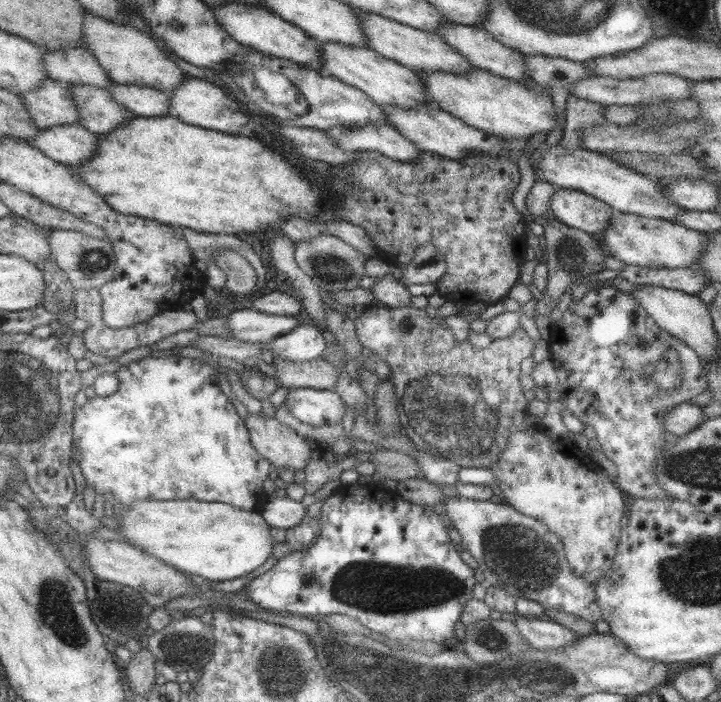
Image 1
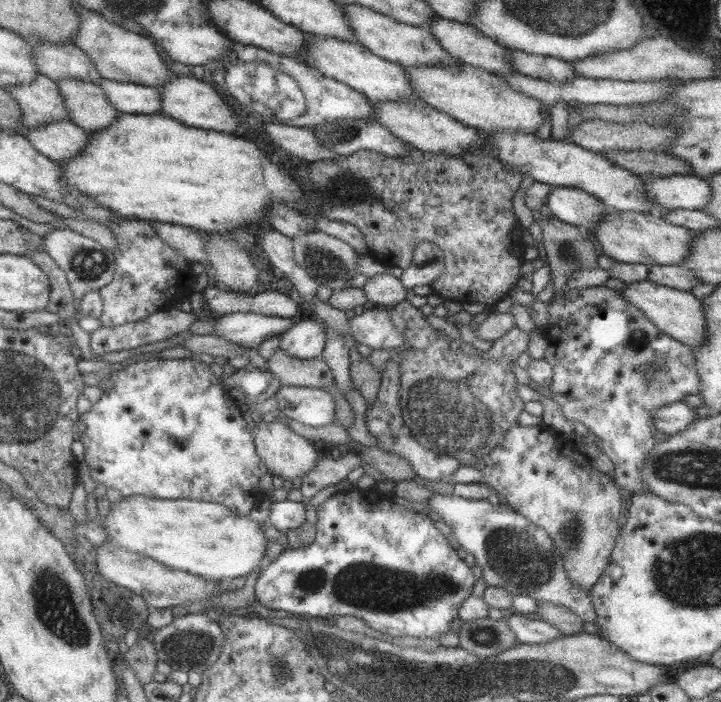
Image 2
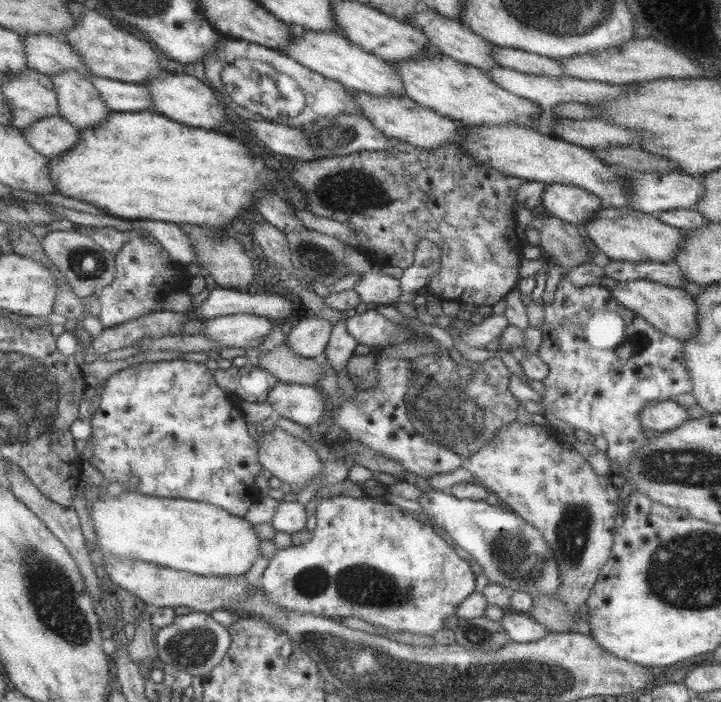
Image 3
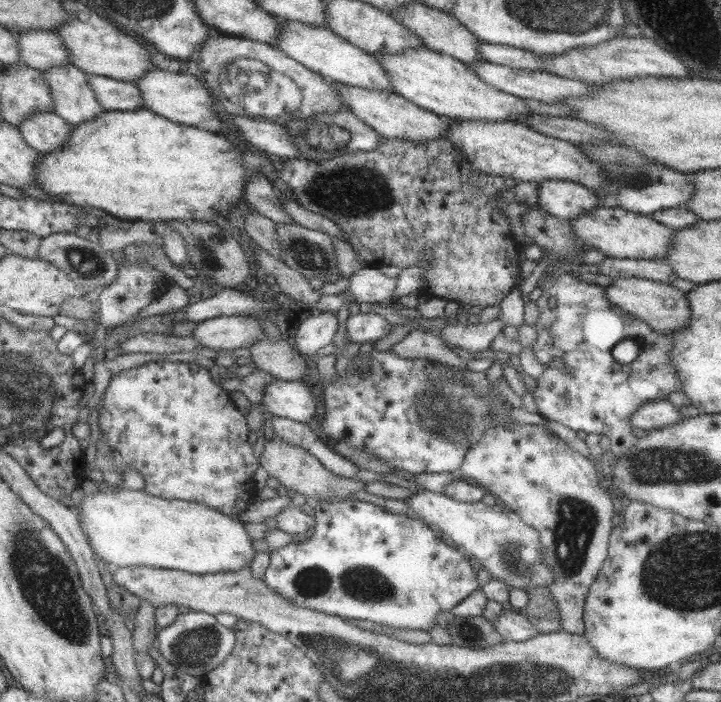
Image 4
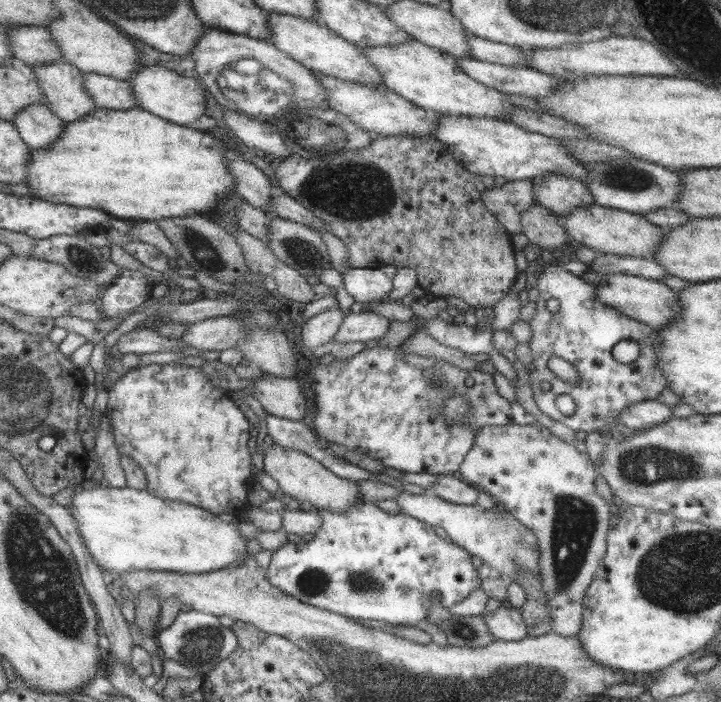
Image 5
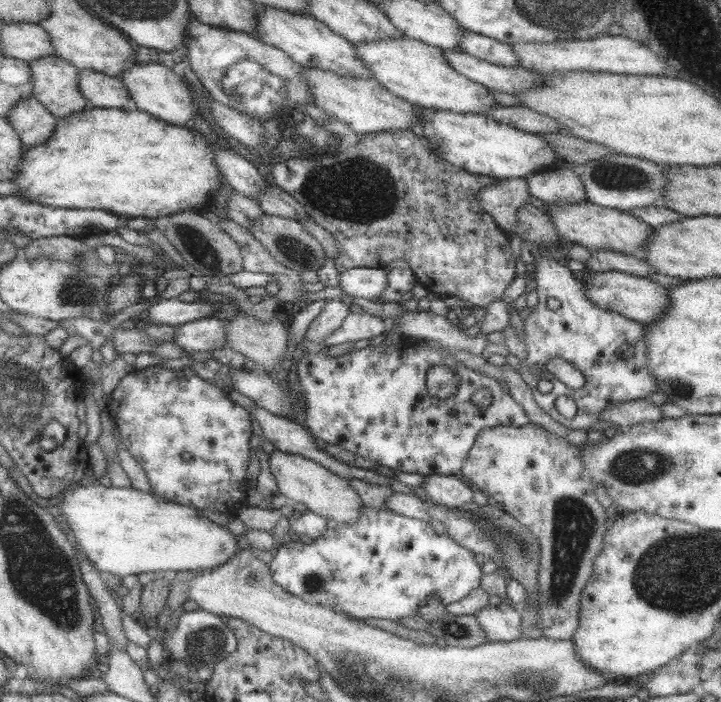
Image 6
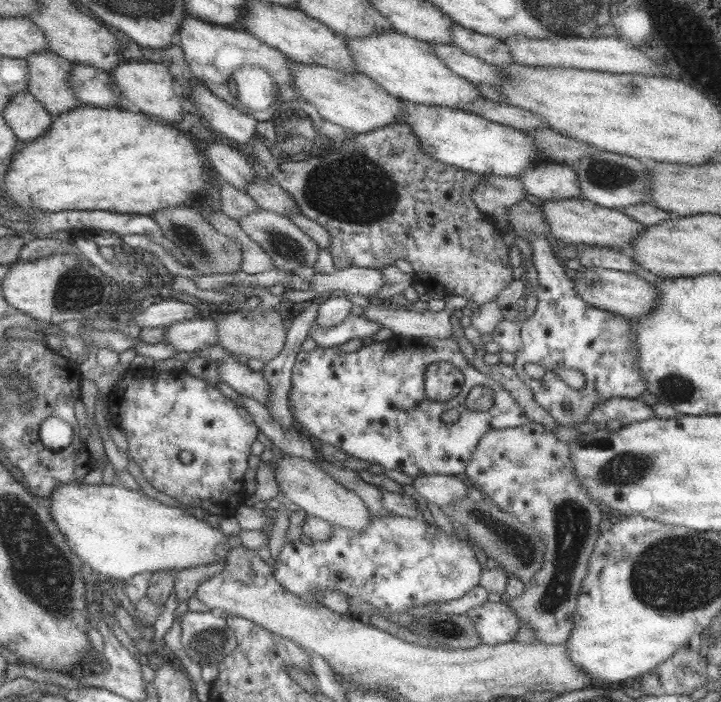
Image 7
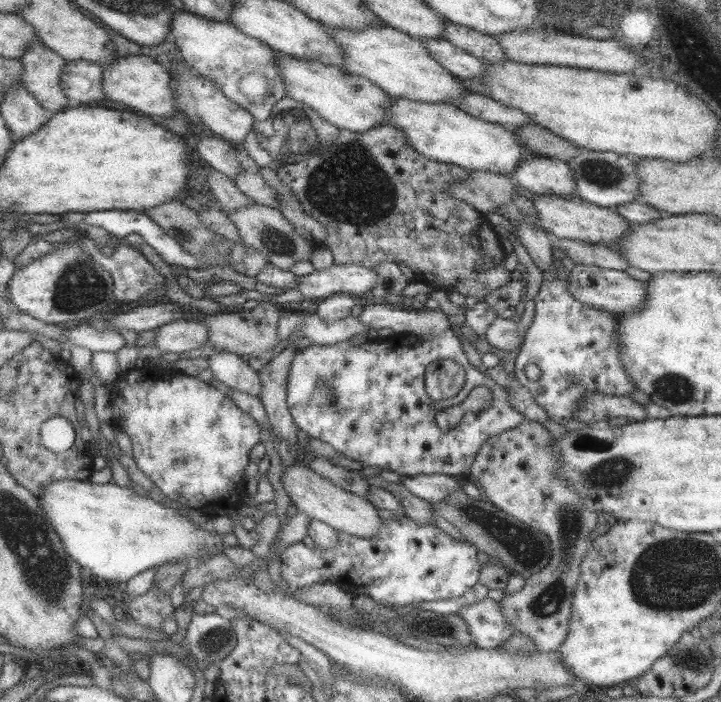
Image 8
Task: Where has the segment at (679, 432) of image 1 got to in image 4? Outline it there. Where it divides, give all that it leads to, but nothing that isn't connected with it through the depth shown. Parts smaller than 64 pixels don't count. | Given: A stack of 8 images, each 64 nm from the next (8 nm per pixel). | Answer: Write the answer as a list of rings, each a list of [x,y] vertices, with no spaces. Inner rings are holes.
[[[657,400],[657,402],[645,402],[641,404],[631,416],[629,416],[629,424],[633,428],[641,428],[641,430],[657,430],[663,428],[667,424],[673,424],[677,420],[681,420],[683,416],[677,412],[679,408],[675,408],[673,404],[669,404],[667,400]]]

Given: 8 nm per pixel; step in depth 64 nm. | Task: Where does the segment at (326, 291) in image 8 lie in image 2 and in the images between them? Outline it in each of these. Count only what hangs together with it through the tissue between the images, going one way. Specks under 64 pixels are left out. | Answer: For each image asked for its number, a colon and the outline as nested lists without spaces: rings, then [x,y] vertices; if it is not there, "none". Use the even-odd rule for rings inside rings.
2: [[[389,272],[367,278],[361,292],[367,302],[387,306],[387,308],[397,308],[401,302],[407,302],[405,298],[409,296],[409,292],[403,288],[399,278],[391,276]]]
3: [[[367,270],[363,274],[357,274],[357,284],[353,286],[353,292],[357,294],[359,302],[365,306],[367,304],[395,306],[401,296],[399,280],[379,270]]]
4: [[[361,268],[353,272],[347,282],[347,294],[355,304],[389,304],[393,302],[393,290],[397,286],[395,278],[387,278],[379,268]]]
5: [[[351,268],[341,278],[345,292],[359,304],[385,302],[393,286],[381,268]]]
6: [[[349,268],[345,272],[337,272],[337,288],[351,298],[377,300],[387,288],[387,276],[381,268]]]
7: [[[349,266],[335,270],[331,274],[313,274],[309,280],[309,290],[313,296],[327,296],[331,292],[345,292],[347,296],[363,296],[373,300],[375,292],[383,284],[381,272],[373,268]]]

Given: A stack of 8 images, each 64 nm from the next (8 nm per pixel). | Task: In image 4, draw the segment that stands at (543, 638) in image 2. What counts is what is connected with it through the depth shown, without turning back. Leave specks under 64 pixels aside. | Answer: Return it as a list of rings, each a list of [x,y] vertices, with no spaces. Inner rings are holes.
[[[503,606],[501,614],[491,624],[503,640],[521,642],[521,640],[529,640],[529,638],[537,636],[537,630],[527,620],[527,616],[523,616],[519,610],[513,610],[509,606]]]

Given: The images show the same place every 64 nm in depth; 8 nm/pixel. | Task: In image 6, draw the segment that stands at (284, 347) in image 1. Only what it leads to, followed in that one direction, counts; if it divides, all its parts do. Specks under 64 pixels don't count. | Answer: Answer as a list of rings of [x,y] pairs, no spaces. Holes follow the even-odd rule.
[[[325,300],[323,310],[309,324],[305,332],[305,340],[321,344],[323,338],[327,338],[333,330],[337,330],[345,322],[345,318],[351,314],[349,310],[351,310],[351,304],[347,306],[343,300]]]

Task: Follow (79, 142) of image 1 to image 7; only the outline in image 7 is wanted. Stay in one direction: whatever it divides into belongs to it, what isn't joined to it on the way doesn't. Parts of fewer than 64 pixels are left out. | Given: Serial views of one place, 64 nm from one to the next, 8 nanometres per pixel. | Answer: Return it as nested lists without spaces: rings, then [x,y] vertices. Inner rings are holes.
[[[17,92],[5,104],[1,116],[19,142],[35,140],[37,136],[45,134],[53,122],[53,116],[29,92]]]

